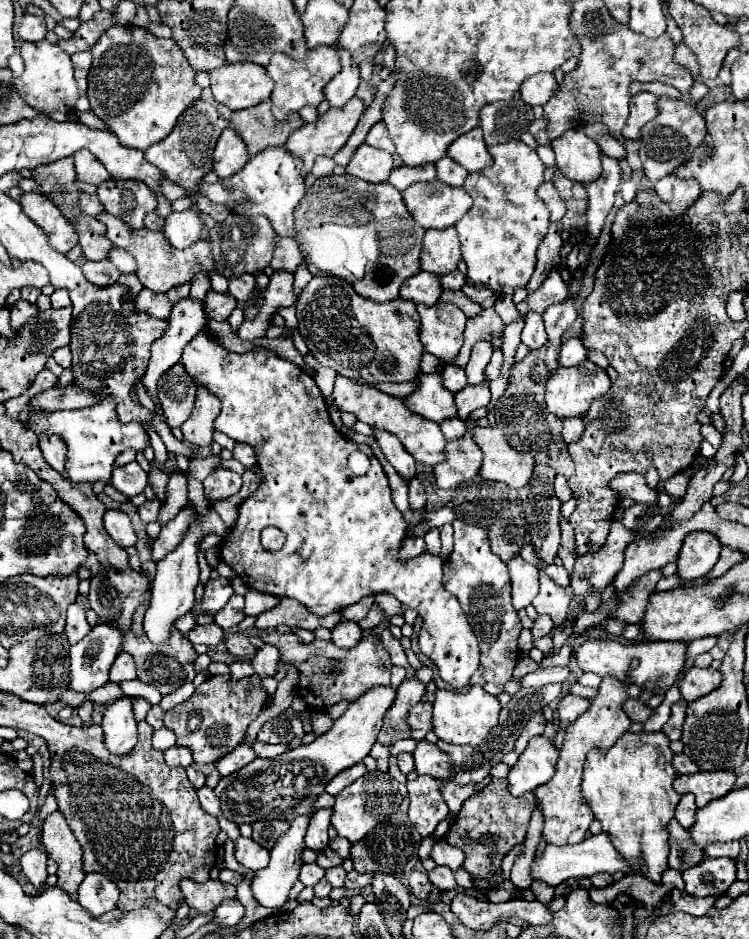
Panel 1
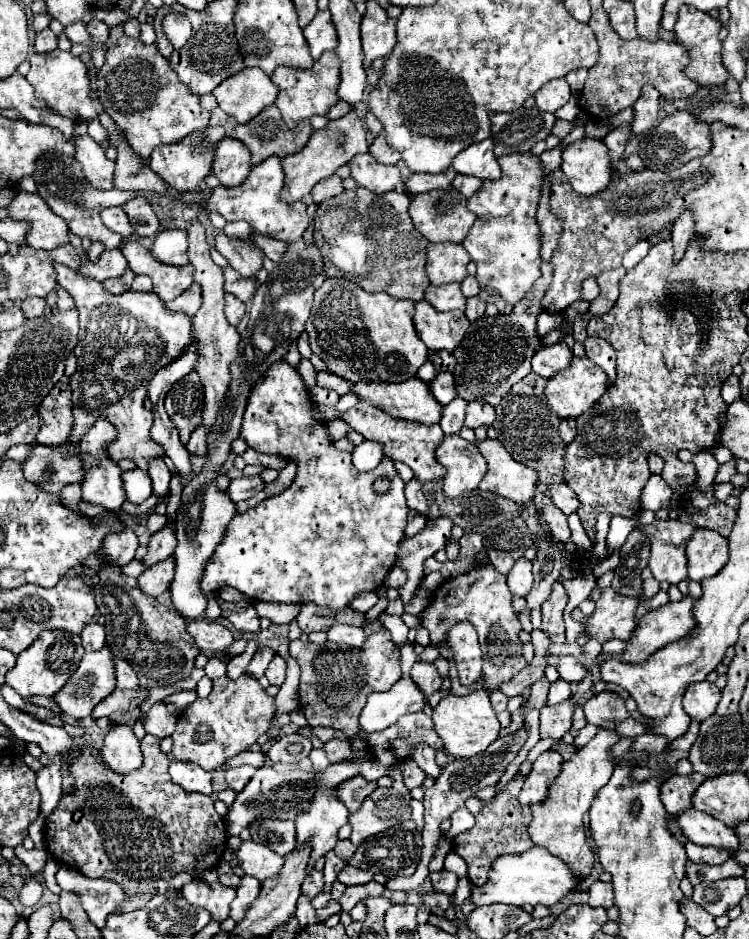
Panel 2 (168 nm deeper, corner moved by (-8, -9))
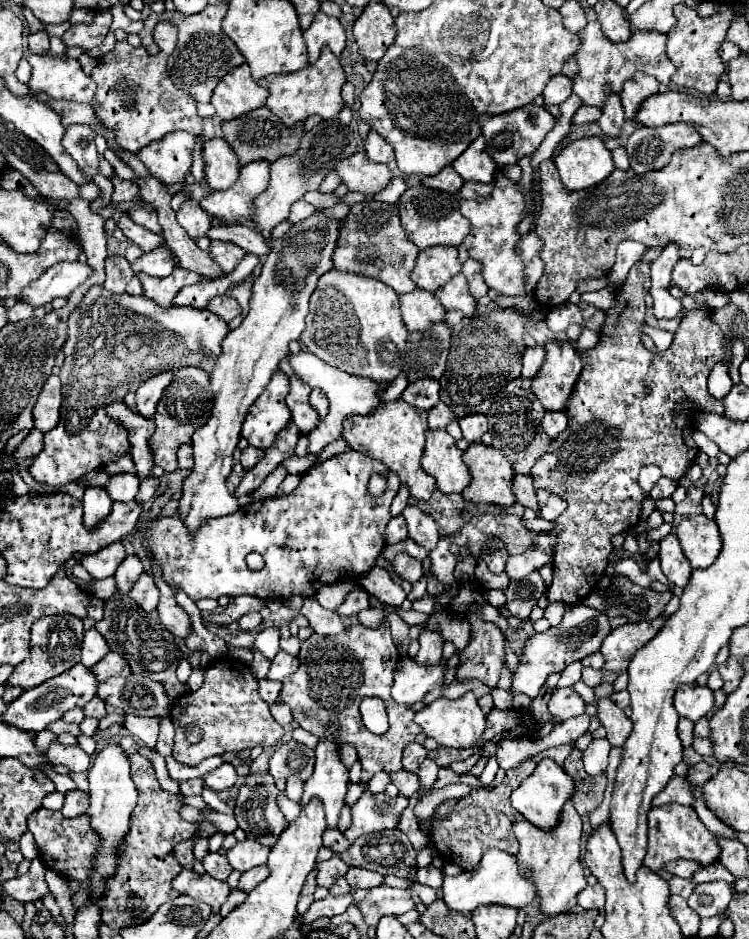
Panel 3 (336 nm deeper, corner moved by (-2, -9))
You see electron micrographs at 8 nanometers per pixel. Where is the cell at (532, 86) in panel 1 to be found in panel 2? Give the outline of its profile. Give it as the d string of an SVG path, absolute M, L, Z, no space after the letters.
M556 78L544 84L544 88L540 88L534 94L534 98L536 98L536 106L542 112L554 112L570 100L570 86L566 84L564 78Z

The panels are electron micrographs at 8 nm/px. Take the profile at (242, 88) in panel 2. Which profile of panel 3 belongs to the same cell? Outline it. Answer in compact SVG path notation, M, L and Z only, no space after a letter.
M240 64L218 82L210 104L216 108L216 114L222 120L230 120L260 108L266 98L268 90L254 82L250 76L250 66Z

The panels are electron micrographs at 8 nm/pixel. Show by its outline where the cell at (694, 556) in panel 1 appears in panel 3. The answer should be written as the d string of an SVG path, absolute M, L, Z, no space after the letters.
M704 514L686 516L676 528L676 536L692 568L706 568L714 564L722 550L718 526Z

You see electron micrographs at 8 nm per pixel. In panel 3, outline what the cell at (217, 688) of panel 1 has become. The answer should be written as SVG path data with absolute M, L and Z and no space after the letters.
M218 658L204 670L204 684L196 692L180 696L170 710L170 718L176 728L174 758L188 766L196 766L204 758L220 756L222 752L240 752L256 746L276 746L280 744L284 734L282 726L270 716L268 704L258 696L258 680L254 678L252 670L246 664L228 658Z

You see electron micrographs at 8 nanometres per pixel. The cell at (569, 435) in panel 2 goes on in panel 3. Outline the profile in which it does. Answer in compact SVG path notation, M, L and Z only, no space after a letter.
M546 412L542 418L542 428L550 438L556 438L568 424L568 418L564 412Z

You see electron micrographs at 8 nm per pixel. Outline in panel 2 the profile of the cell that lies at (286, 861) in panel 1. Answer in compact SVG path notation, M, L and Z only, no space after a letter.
M316 792L310 808L296 818L296 846L310 844L310 860L306 874L312 872L314 862L332 850L338 842L338 830L348 822L346 806L336 798L336 792Z

